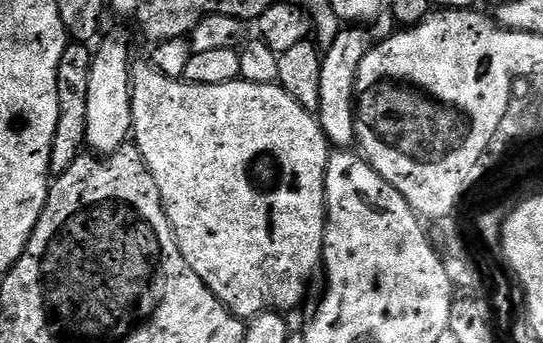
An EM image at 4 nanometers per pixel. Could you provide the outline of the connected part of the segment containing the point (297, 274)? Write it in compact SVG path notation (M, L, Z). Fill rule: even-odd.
M144 63L136 64L131 70L131 131L133 143L139 149L149 175L153 175L153 183L157 183L163 210L171 224L177 247L181 255L185 255L185 263L193 267L197 279L201 279L201 283L205 283L205 287L213 291L218 301L240 319L250 319L259 313L300 308L304 304L302 301L307 293L307 284L310 283L315 268L320 268L323 259L323 240L327 226L325 171L329 142L319 126L316 114L305 111L305 107L294 101L278 83L262 85L256 81L240 79L216 85L192 85L186 79L166 77L154 65Z

